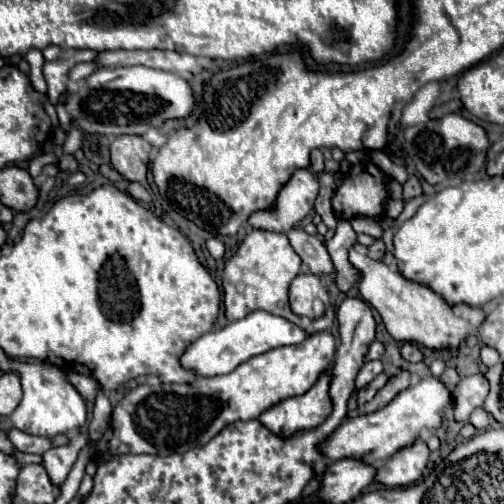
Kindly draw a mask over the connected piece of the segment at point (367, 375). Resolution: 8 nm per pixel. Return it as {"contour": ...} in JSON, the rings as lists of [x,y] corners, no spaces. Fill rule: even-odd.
{"contour":[[[380,359],[364,363],[364,367],[360,369],[360,373],[358,373],[358,377],[356,377],[356,389],[366,387],[366,385],[368,385],[376,375],[380,375],[382,371],[384,371],[384,365],[382,365]]]}

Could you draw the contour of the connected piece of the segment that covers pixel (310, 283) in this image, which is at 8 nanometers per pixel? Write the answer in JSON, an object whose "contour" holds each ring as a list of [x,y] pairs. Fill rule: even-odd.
{"contour":[[[300,273],[290,283],[290,307],[296,315],[306,315],[310,319],[316,319],[316,313],[312,309],[314,301],[320,299],[324,305],[330,303],[330,295],[324,289],[318,275],[312,273]]]}

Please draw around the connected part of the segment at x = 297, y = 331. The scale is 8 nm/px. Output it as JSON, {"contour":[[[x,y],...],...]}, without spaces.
{"contour":[[[254,311],[252,315],[234,321],[230,325],[226,325],[224,329],[216,329],[210,331],[208,335],[202,335],[196,343],[192,343],[188,347],[188,351],[182,355],[182,365],[186,369],[194,369],[196,373],[204,375],[204,377],[214,377],[214,375],[224,375],[234,371],[240,363],[248,361],[254,355],[266,353],[270,349],[276,347],[284,347],[284,345],[296,345],[302,343],[308,337],[308,333],[298,327],[296,323],[290,323],[284,317],[266,313],[266,311]]]}

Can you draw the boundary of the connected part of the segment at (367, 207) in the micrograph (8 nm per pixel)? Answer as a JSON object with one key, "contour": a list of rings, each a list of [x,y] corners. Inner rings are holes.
{"contour":[[[358,163],[344,175],[342,185],[332,197],[332,207],[338,217],[370,217],[384,215],[388,203],[386,175],[374,163]]]}

